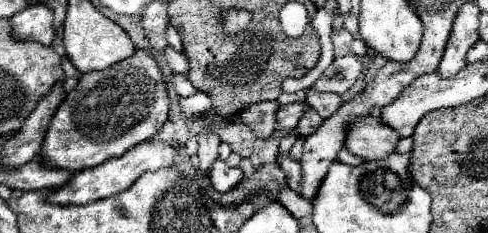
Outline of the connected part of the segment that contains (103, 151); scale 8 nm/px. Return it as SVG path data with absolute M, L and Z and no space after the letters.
M135 51L131 57L111 65L105 71L81 75L79 85L65 97L65 101L59 105L59 111L51 119L49 131L43 141L43 151L39 151L39 159L49 169L65 169L73 173L79 169L101 165L111 157L123 155L137 143L151 139L167 121L167 111L169 95L157 59L149 51Z

